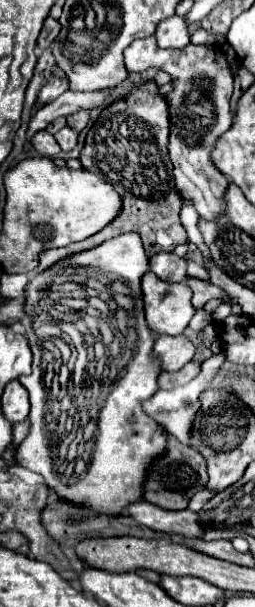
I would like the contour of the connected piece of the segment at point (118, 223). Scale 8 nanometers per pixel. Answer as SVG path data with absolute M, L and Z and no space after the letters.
M155 81L143 83L139 89L131 91L123 101L117 101L103 109L99 119L87 133L85 147L81 151L79 161L83 167L105 183L113 185L121 195L123 207L119 215L99 233L87 237L85 241L71 243L59 249L45 249L39 253L37 273L49 269L51 265L93 249L107 239L113 239L121 233L135 231L143 239L143 247L147 255L155 255L159 251L173 251L173 245L185 243L187 233L179 221L181 197L177 189L173 189L173 165L169 161L169 133L171 133L171 117L169 117L169 101L159 93L159 85Z

